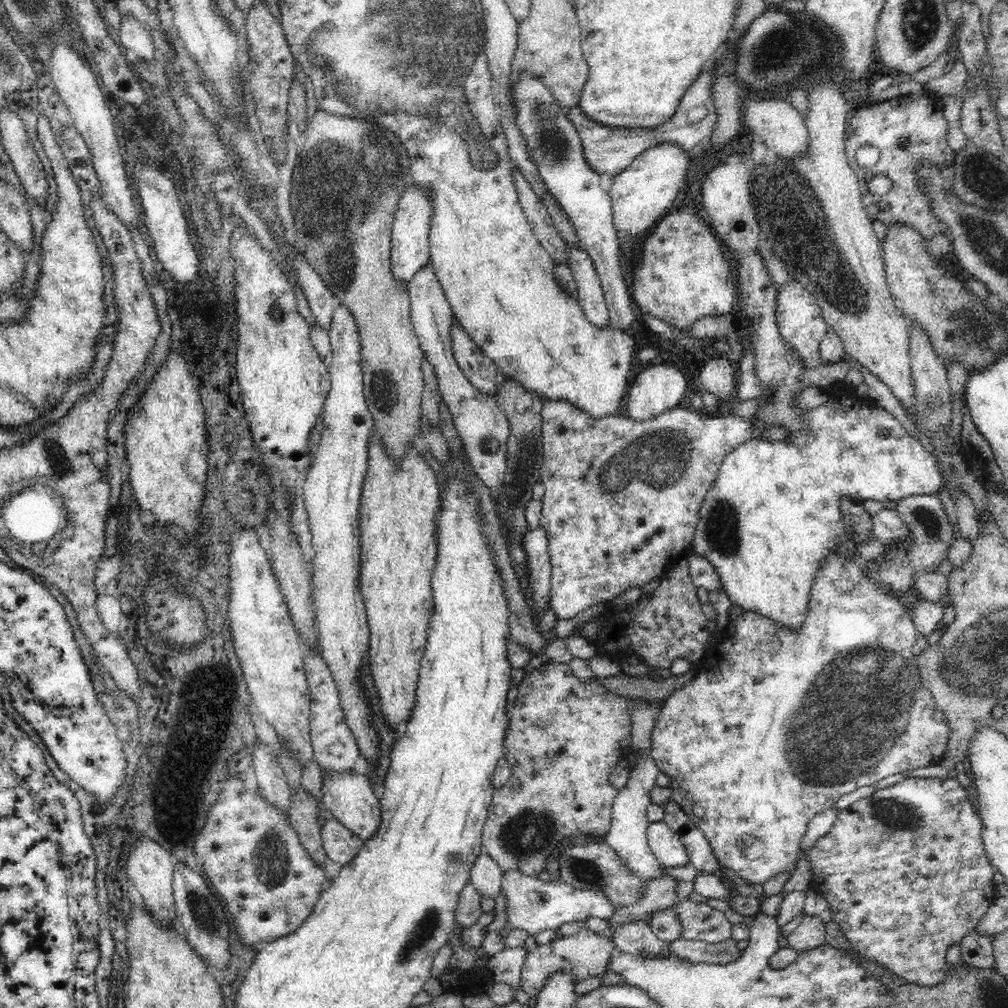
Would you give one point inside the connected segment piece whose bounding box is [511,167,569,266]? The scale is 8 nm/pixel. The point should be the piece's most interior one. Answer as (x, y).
(545, 232)

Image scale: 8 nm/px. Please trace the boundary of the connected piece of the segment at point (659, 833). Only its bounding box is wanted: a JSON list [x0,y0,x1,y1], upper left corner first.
[647,820,689,867]

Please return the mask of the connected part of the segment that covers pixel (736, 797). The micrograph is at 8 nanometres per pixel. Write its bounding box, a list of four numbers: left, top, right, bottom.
[650,551,949,885]

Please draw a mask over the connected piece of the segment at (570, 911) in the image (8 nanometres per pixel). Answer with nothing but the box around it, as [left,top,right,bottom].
[501,870,615,935]

